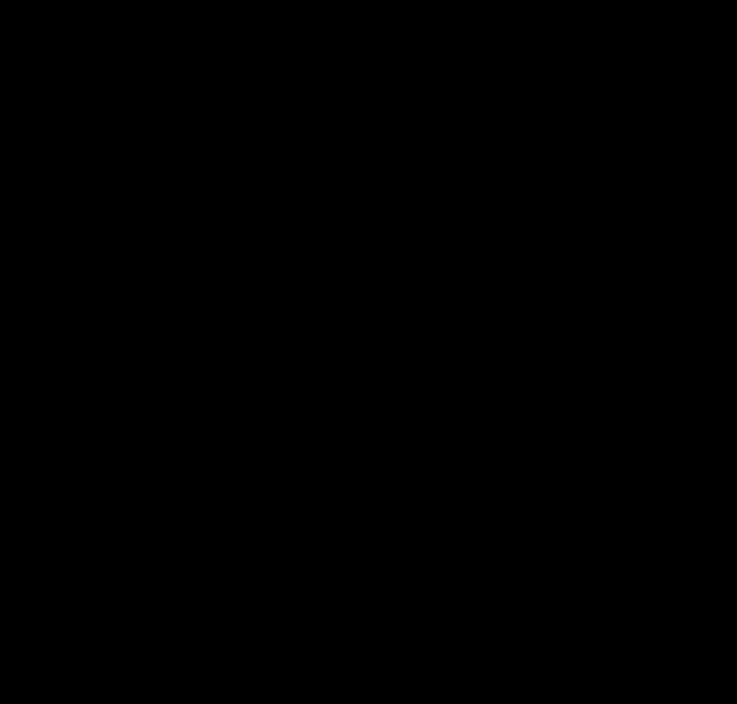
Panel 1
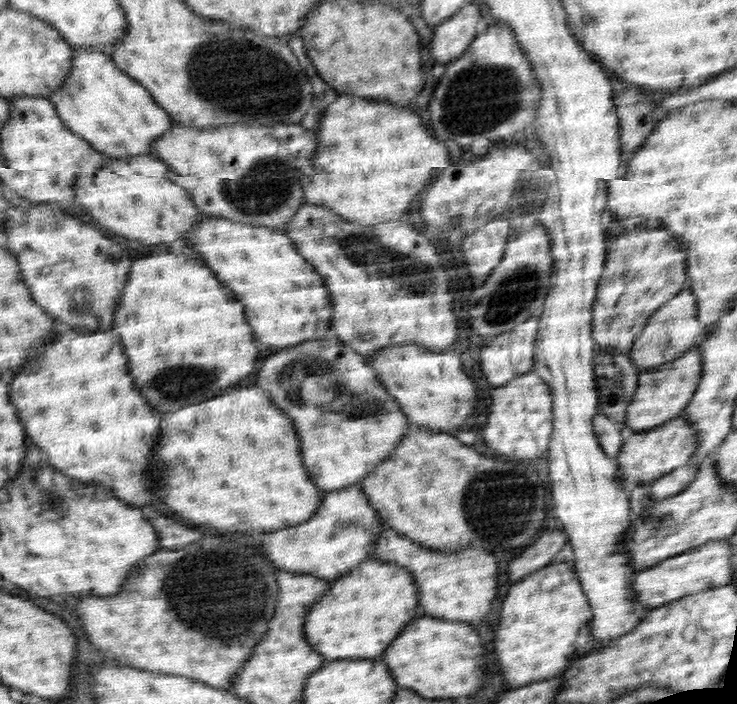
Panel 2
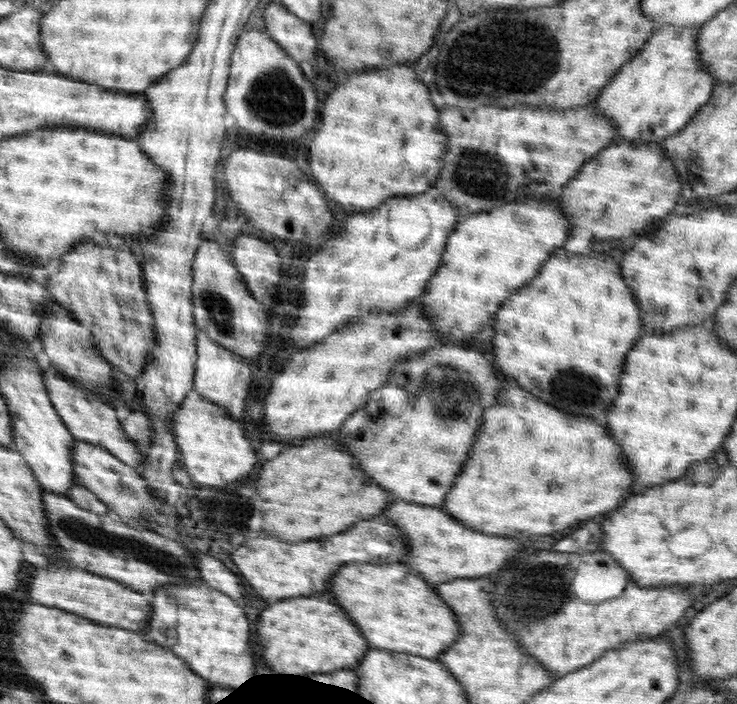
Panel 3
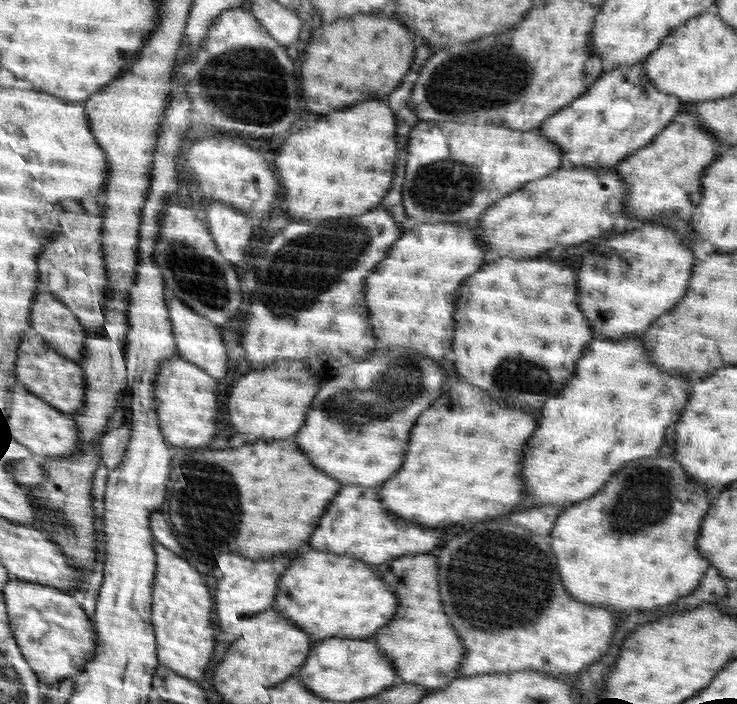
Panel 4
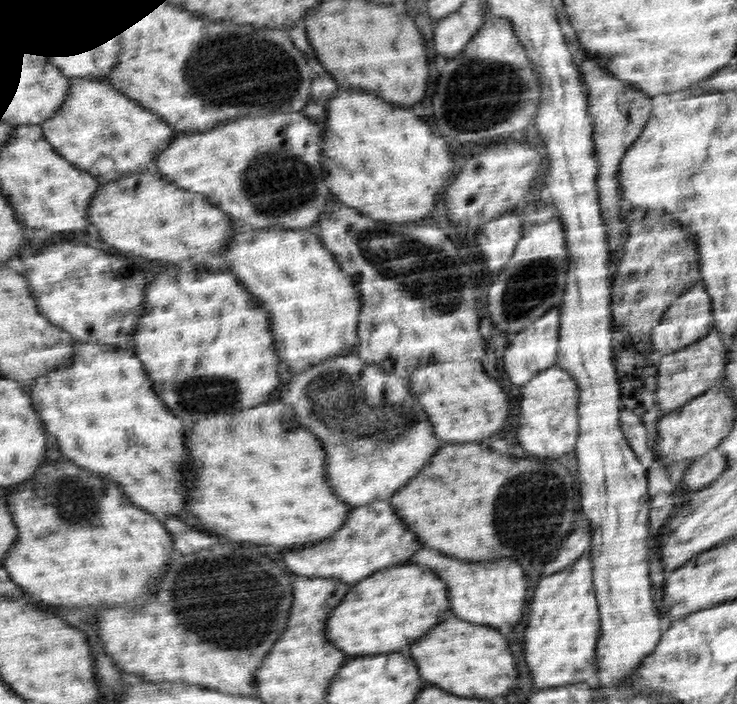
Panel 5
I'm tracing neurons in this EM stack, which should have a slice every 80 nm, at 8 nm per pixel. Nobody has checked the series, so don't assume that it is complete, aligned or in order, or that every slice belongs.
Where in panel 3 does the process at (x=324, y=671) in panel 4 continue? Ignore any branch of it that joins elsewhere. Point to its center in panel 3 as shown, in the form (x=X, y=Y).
(x=402, y=685)

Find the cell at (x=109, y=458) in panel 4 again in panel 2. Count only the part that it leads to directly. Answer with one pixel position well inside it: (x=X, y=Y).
(x=608, y=435)

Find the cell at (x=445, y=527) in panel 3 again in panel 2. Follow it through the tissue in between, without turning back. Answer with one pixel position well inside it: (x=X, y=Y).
(x=344, y=530)

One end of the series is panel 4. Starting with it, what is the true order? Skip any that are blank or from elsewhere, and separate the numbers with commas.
4, 5, 2, 3

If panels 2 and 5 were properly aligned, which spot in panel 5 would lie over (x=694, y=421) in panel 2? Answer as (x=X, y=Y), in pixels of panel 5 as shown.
(x=713, y=408)

